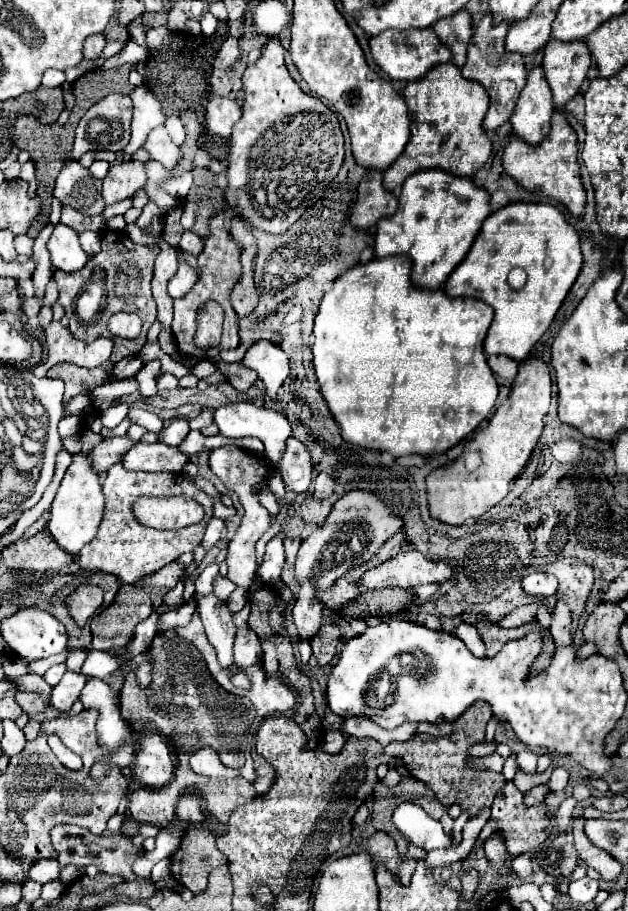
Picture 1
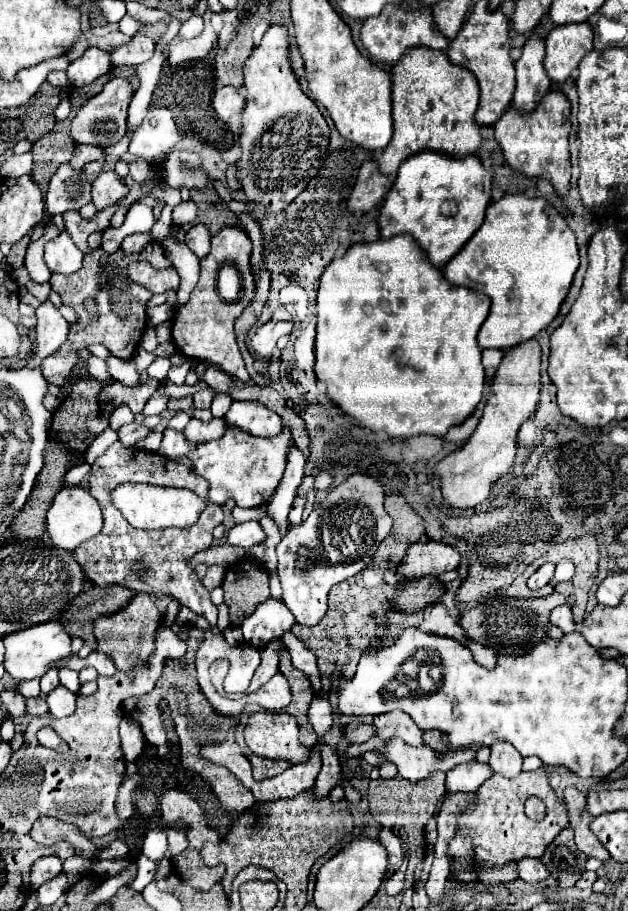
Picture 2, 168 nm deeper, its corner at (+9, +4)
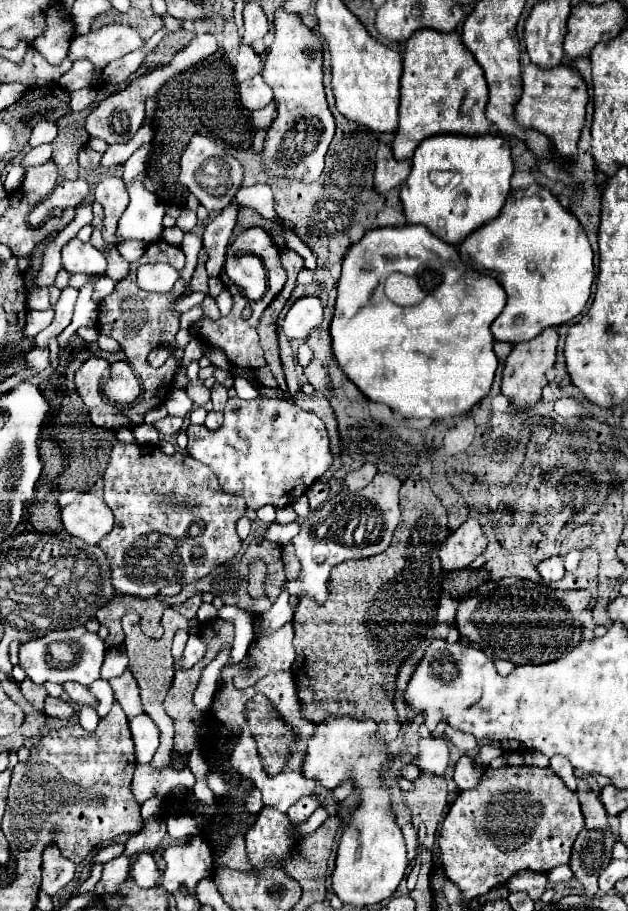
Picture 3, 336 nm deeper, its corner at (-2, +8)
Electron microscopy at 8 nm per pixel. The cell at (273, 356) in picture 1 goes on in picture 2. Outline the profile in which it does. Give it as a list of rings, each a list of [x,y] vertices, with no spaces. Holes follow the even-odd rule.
[[[267,321],[263,327],[257,329],[251,341],[253,353],[263,357],[275,357],[275,343],[279,341],[279,337],[291,333],[291,329],[293,321]]]

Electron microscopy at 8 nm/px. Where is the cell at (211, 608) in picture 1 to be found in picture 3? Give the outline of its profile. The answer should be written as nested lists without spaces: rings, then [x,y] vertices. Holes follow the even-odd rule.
[[[118,441],[102,481],[104,501],[114,511],[114,527],[98,547],[106,553],[118,593],[152,597],[168,583],[194,583],[238,553],[236,521],[244,515],[246,503],[242,497],[224,495],[212,469],[188,453],[166,455],[158,445]],[[154,493],[198,495],[198,507],[194,511],[154,511]]]

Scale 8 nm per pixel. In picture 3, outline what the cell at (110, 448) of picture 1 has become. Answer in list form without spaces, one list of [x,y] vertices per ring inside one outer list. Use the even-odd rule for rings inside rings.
[[[170,415],[154,423],[154,429],[162,435],[174,435],[174,433],[180,431],[180,427],[182,427],[182,419],[180,417],[170,417]]]

